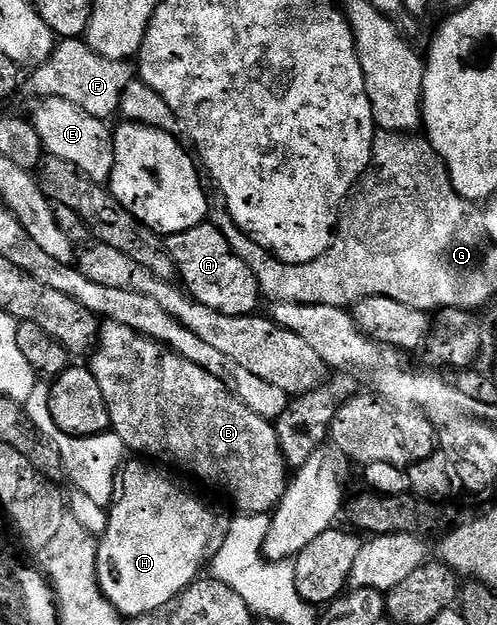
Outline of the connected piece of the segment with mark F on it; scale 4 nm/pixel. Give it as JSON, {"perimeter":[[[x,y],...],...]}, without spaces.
{"perimeter":[[[65,39],[54,48],[53,55],[32,70],[29,89],[37,99],[59,97],[75,103],[87,115],[109,119],[121,108],[127,83],[135,80],[135,69],[129,61],[116,61],[99,55],[81,39]]]}

